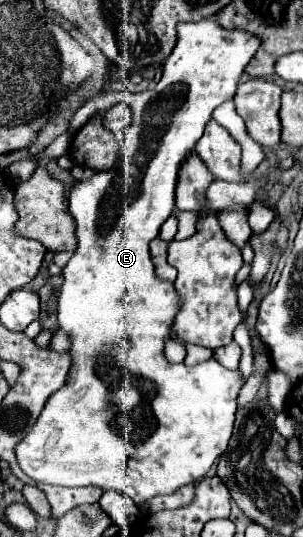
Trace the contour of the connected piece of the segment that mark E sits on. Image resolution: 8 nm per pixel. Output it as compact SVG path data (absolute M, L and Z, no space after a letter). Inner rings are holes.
M213 19L199 23L179 25L179 41L171 57L163 65L163 77L153 91L127 93L127 91L101 91L83 105L113 107L119 101L129 103L133 123L125 129L121 141L121 161L111 169L93 175L91 179L77 181L69 193L69 211L77 223L77 249L63 269L63 285L57 305L59 327L71 337L71 369L65 385L51 393L35 425L17 447L17 463L25 475L37 483L51 483L61 487L87 487L117 489L127 495L135 505L149 501L155 495L175 493L179 487L189 485L207 475L217 457L227 449L235 411L237 393L241 389L241 373L223 369L213 359L187 367L185 363L169 363L163 355L163 343L169 339L169 325L177 313L179 297L173 283L159 281L153 273L149 255L149 241L159 235L159 227L171 217L175 209L175 183L179 163L189 155L211 113L229 101L239 85L239 79L261 47L261 39L243 29L223 29ZM99 365L125 367L139 379L153 381L153 419L155 427L141 441L129 443L115 427L115 401L105 383L107 373L97 373Z

